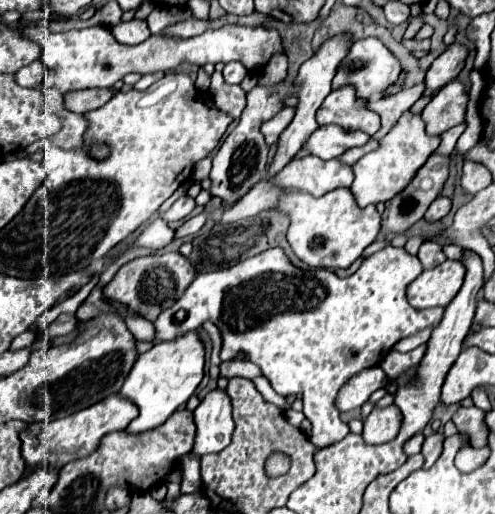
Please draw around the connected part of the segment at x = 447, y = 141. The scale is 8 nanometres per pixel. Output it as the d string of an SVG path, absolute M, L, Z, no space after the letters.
M463 122L463 124L459 124L459 126L455 126L455 128L449 128L447 132L443 132L443 134L441 134L441 144L439 144L437 152L441 152L441 154L449 154L449 152L453 152L455 142L457 142L457 138L463 134L465 128L467 128L467 124Z

